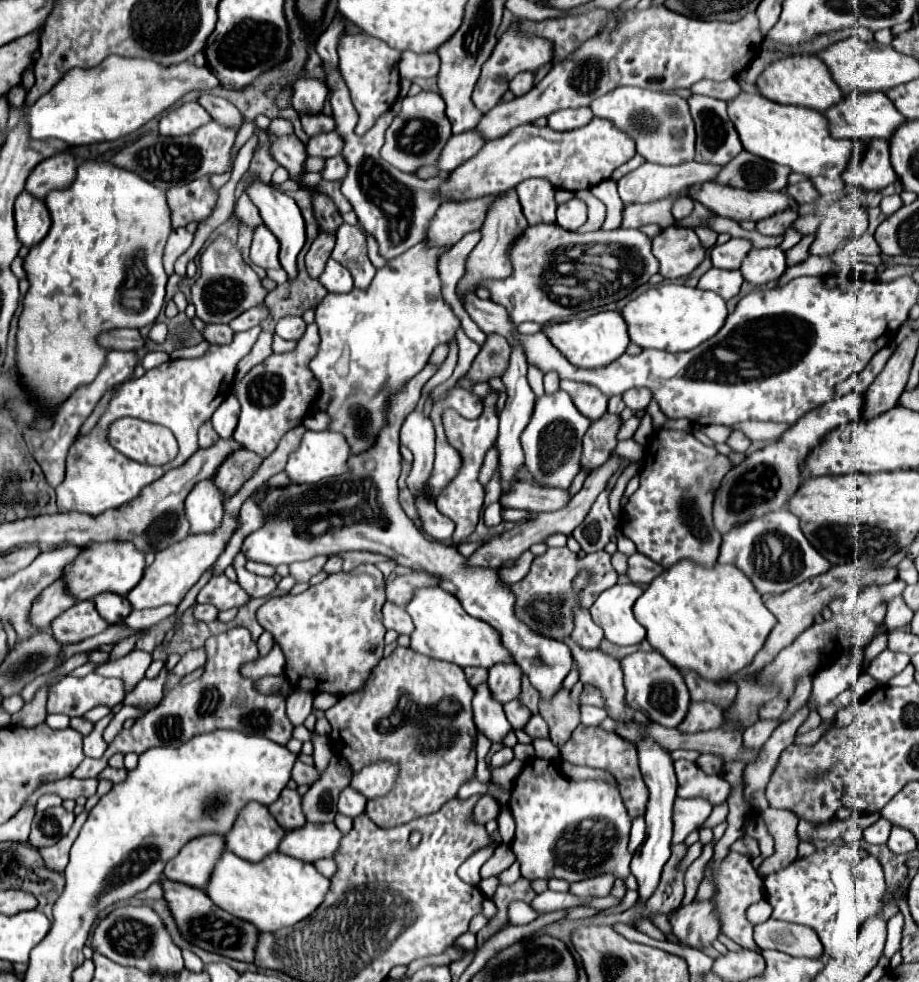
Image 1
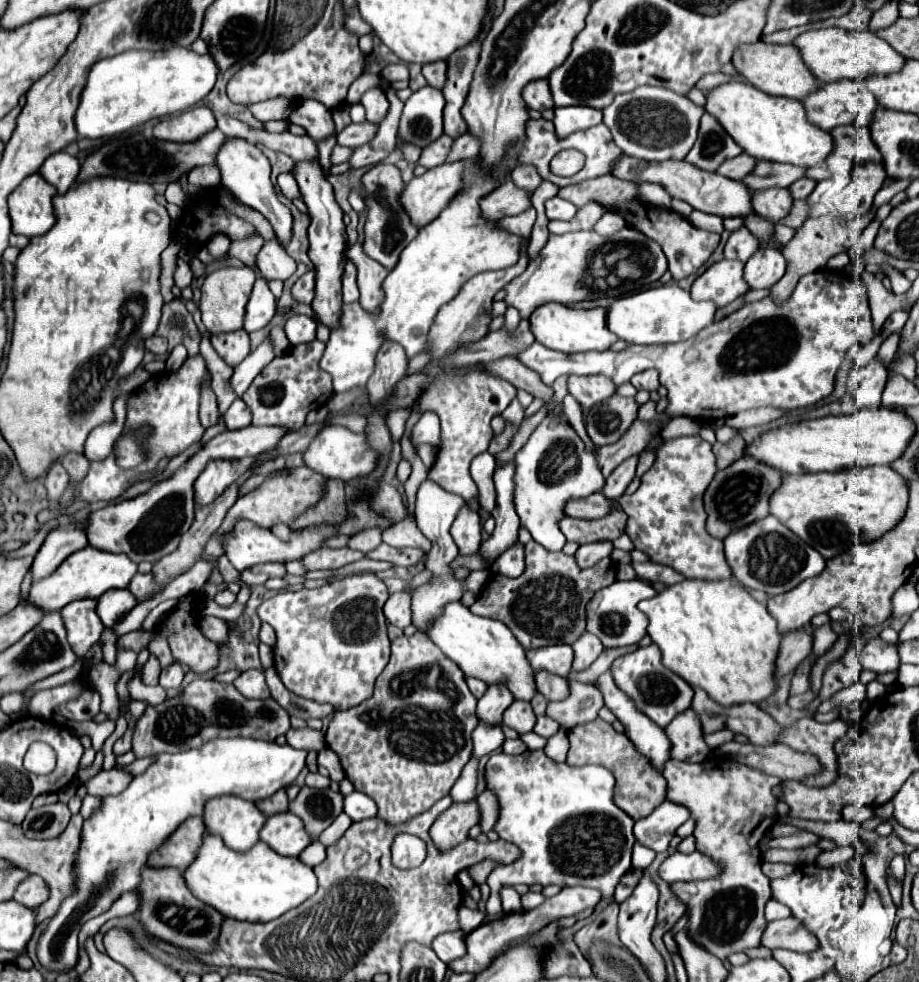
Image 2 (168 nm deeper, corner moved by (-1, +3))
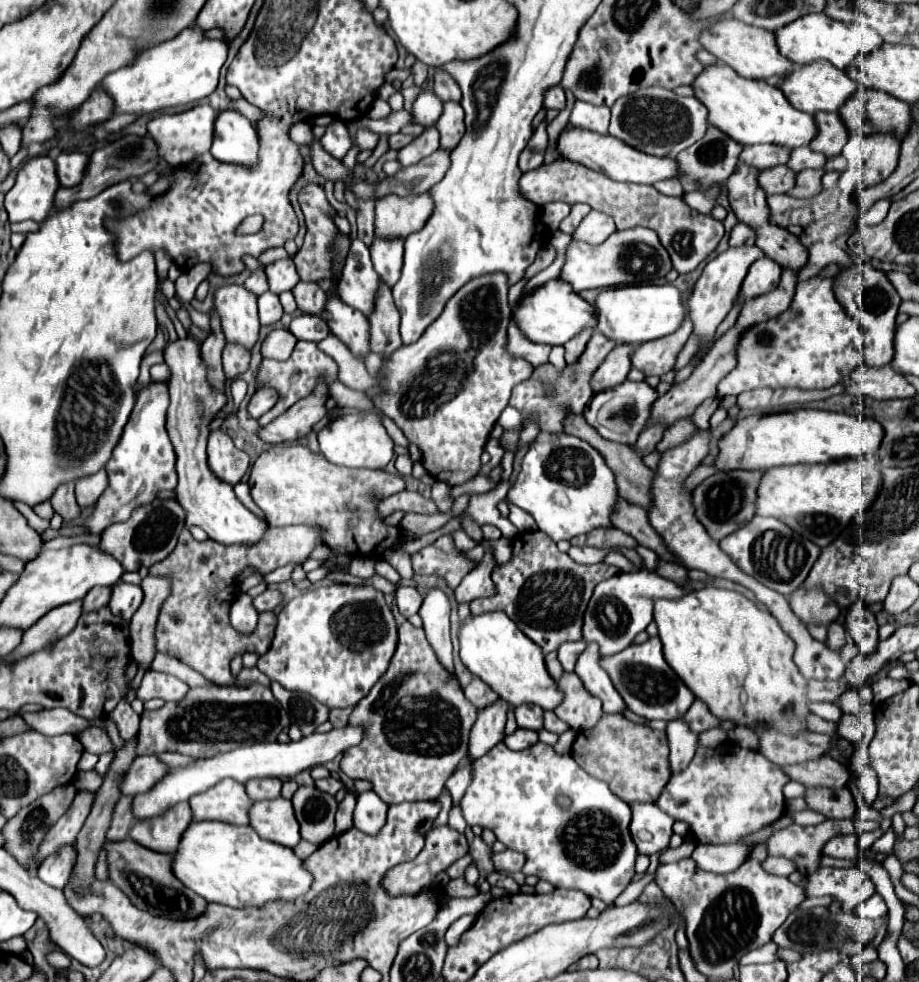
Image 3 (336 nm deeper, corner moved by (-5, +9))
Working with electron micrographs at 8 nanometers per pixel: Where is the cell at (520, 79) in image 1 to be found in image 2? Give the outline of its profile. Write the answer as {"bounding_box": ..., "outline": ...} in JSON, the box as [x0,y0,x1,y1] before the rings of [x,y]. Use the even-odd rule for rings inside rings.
{"bounding_box":[523,79,553,111],"outline":[[[539,79],[529,83],[523,89],[523,99],[525,103],[535,109],[535,111],[545,111],[545,109],[553,109],[553,99],[551,99],[551,89],[549,89],[549,81],[547,79]]]}

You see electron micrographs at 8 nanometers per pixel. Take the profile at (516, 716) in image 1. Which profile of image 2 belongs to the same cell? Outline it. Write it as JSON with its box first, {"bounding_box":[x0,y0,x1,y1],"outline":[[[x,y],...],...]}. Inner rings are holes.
{"bounding_box":[503,701,535,735],"outline":[[[513,701],[511,707],[503,715],[503,723],[511,729],[515,729],[519,735],[533,731],[535,727],[535,713],[531,709],[531,703],[527,701]]]}

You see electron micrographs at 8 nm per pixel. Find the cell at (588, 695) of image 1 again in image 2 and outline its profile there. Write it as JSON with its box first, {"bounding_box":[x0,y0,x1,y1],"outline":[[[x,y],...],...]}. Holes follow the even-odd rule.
{"bounding_box":[547,679,603,729],"outline":[[[569,679],[569,697],[547,703],[547,715],[565,729],[571,729],[597,719],[601,707],[603,695],[593,685]]]}

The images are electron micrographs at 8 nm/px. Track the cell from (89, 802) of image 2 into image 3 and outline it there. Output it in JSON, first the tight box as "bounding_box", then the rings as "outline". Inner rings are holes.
{"bounding_box":[96,847,108,881],"outline":[[[102,847],[96,863],[96,877],[100,881],[108,879],[107,851]]]}

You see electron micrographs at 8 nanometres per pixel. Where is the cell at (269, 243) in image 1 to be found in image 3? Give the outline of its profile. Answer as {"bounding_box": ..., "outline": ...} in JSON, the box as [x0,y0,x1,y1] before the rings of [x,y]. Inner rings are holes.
{"bounding_box":[265,257,299,293],"outline":[[[287,257],[287,259],[279,259],[271,265],[265,267],[265,273],[267,273],[267,281],[269,281],[269,289],[273,293],[281,293],[281,291],[291,291],[297,281],[299,281],[299,275],[297,275],[297,269],[295,269],[295,263],[293,263],[293,257]]]}

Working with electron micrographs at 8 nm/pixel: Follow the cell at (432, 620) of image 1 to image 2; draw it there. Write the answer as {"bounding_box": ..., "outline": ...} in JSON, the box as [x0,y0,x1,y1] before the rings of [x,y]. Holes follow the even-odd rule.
{"bounding_box":[427,603,537,701],"outline":[[[449,603],[443,617],[439,617],[433,627],[427,631],[429,639],[459,665],[465,677],[475,677],[487,685],[505,685],[515,699],[531,701],[537,695],[535,671],[527,663],[525,649],[515,639],[515,635],[505,627],[505,623],[489,617],[473,615],[463,603]]]}

